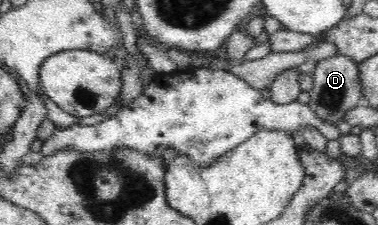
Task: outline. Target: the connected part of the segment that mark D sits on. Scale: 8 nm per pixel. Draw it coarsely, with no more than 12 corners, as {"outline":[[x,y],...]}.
{"outline":[[352,57],[317,62],[309,105],[329,124],[360,104]]}

